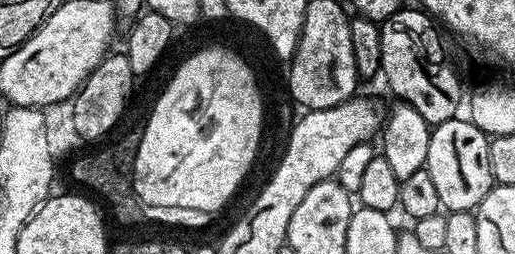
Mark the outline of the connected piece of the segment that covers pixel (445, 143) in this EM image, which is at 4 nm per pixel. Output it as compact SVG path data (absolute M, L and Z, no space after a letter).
M456 117L434 124L429 141L429 157L425 170L433 177L440 208L474 212L481 197L489 193L495 178L489 165L489 136L467 117Z

